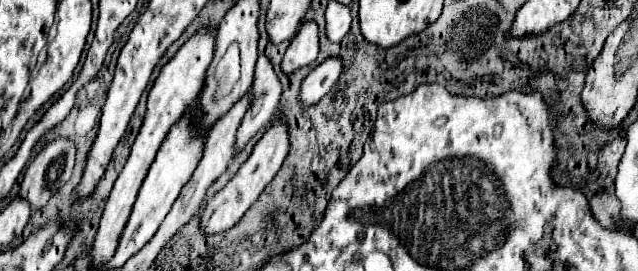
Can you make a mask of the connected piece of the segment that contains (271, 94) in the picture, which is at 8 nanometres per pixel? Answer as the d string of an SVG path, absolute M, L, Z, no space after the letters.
M259 55L257 59L255 79L251 87L253 87L253 99L237 129L235 153L241 153L245 145L251 141L251 137L269 123L281 97L281 83L273 71L271 61L265 55Z

